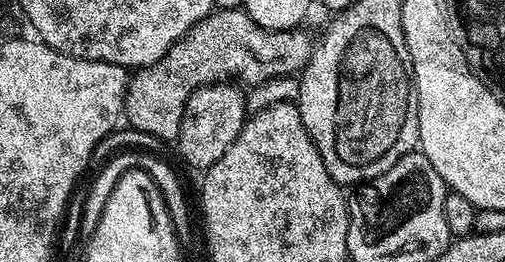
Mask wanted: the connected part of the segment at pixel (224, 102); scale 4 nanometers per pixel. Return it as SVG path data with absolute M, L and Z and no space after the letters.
M214 82L211 86L197 88L193 96L189 96L185 112L181 116L181 128L177 139L180 156L193 169L205 172L213 164L217 164L221 156L225 156L225 148L229 148L233 140L237 140L248 117L247 95L238 85Z

